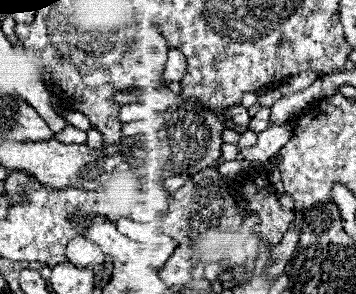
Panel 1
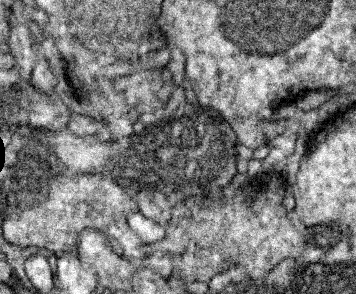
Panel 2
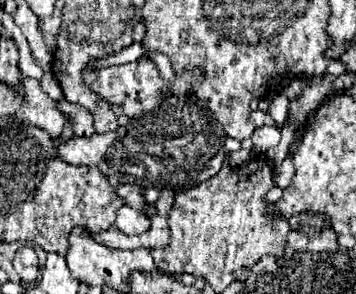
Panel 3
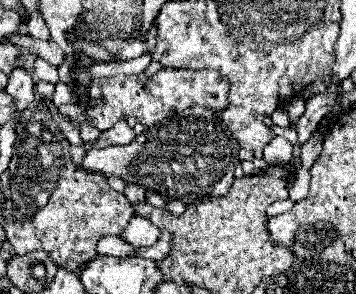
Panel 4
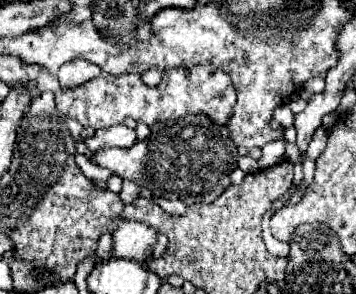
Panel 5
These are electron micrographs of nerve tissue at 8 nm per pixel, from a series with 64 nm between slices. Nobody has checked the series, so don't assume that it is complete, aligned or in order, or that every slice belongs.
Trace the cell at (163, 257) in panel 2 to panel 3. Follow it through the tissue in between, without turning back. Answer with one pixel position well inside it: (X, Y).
(94, 263)

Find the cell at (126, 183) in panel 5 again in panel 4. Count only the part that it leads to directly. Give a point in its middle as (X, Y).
(133, 194)

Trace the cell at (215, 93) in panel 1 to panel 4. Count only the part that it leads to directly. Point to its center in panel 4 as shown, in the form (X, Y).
(281, 36)

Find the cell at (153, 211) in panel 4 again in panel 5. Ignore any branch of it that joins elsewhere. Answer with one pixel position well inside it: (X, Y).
(216, 246)

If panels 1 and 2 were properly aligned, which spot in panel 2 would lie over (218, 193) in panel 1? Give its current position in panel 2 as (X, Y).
(229, 204)

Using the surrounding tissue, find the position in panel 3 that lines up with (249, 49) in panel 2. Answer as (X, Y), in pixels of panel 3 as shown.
(234, 39)

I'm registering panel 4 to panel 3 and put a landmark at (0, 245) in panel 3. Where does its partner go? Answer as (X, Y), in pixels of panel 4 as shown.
(12, 251)

